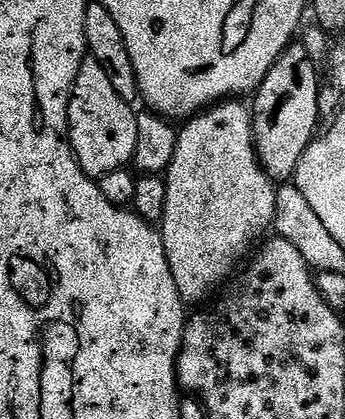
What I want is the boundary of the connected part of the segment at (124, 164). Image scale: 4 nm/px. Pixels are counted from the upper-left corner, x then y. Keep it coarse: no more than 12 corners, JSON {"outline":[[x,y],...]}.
{"outline":[[85,58],[68,106],[68,142],[98,181],[138,145],[133,104]]}

